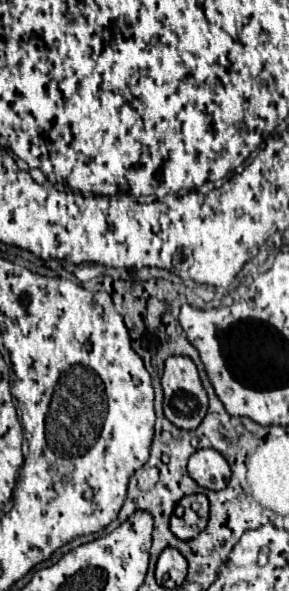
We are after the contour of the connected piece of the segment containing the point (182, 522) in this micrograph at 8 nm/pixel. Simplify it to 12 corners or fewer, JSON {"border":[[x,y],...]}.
{"border":[[184,496],[184,514],[170,516],[178,540],[196,538],[206,528],[208,498]]}

